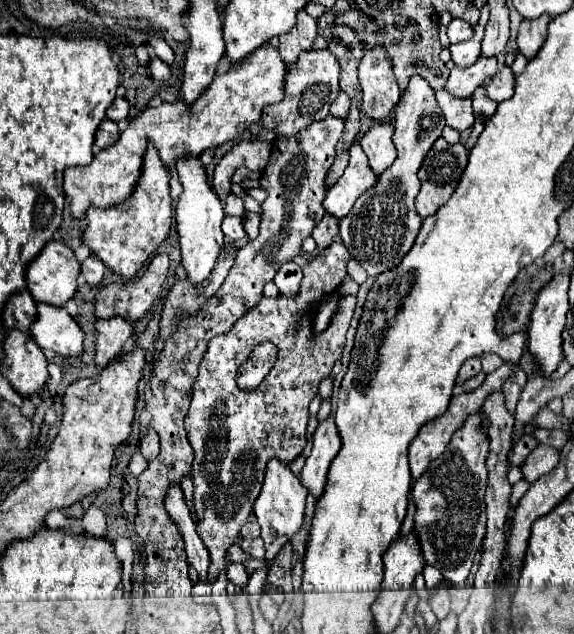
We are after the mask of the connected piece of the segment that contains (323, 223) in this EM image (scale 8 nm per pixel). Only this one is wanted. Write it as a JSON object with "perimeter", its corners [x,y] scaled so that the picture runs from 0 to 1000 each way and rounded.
{"perimeter":[[[566,339],[552,355],[549,355],[549,361],[545,361],[545,368],[542,368],[542,374],[549,377],[549,383],[552,383],[552,390],[559,390],[559,393],[566,393],[566,390],[573,390],[577,383],[580,383],[580,377],[584,377],[584,371],[591,368],[591,355],[587,355],[591,349],[580,342],[580,339]]]}

